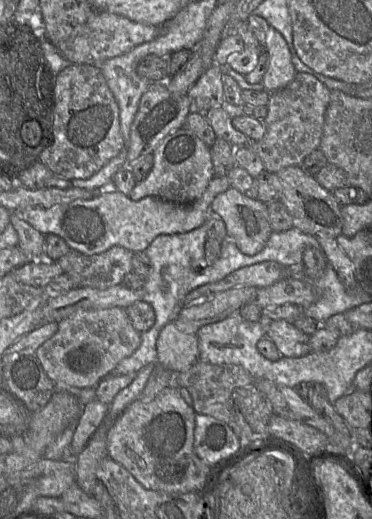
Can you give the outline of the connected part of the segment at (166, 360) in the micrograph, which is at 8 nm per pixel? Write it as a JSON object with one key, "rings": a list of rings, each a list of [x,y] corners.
{"rings":[[[171,321],[161,329],[156,349],[160,366],[173,374],[185,372],[198,360],[197,334],[184,332]]]}

